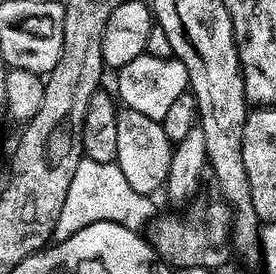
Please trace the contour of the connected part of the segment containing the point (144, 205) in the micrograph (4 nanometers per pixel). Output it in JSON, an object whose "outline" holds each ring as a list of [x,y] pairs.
{"outline":[[[81,158],[74,169],[74,178],[70,180],[70,190],[66,193],[62,213],[58,213],[58,225],[54,225],[52,238],[59,241],[66,237],[74,237],[78,229],[86,229],[86,225],[94,225],[98,221],[110,221],[128,227],[131,231],[140,231],[147,228],[157,214],[152,202],[153,196],[138,193],[138,189],[134,189],[130,181],[126,181],[122,169],[115,162],[102,164],[99,161]]]}

